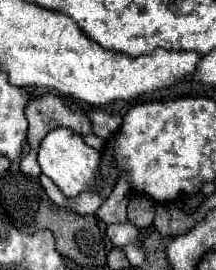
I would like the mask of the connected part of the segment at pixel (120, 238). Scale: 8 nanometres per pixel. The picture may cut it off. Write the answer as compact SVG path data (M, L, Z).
M131 222L129 224L109 224L107 226L107 236L113 242L113 246L121 246L123 248L123 246L127 246L131 242L139 244L137 234L139 234L139 230Z

